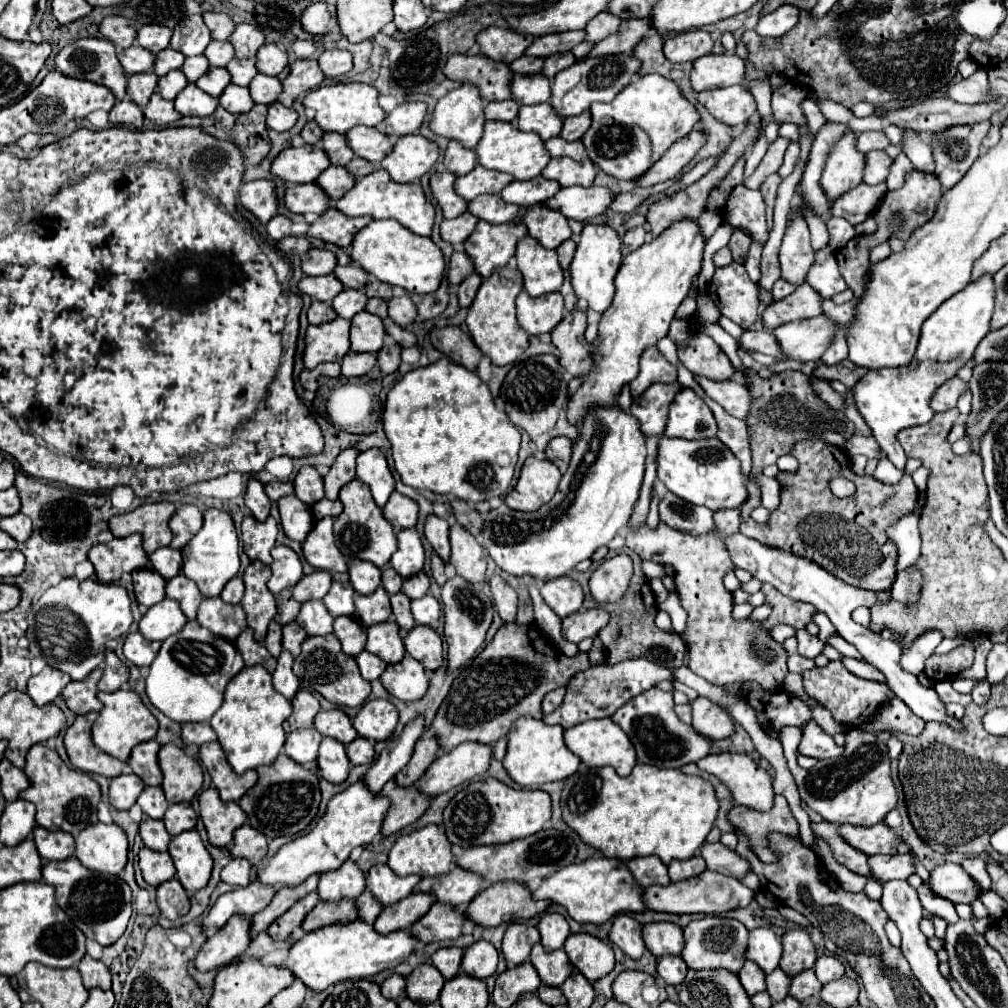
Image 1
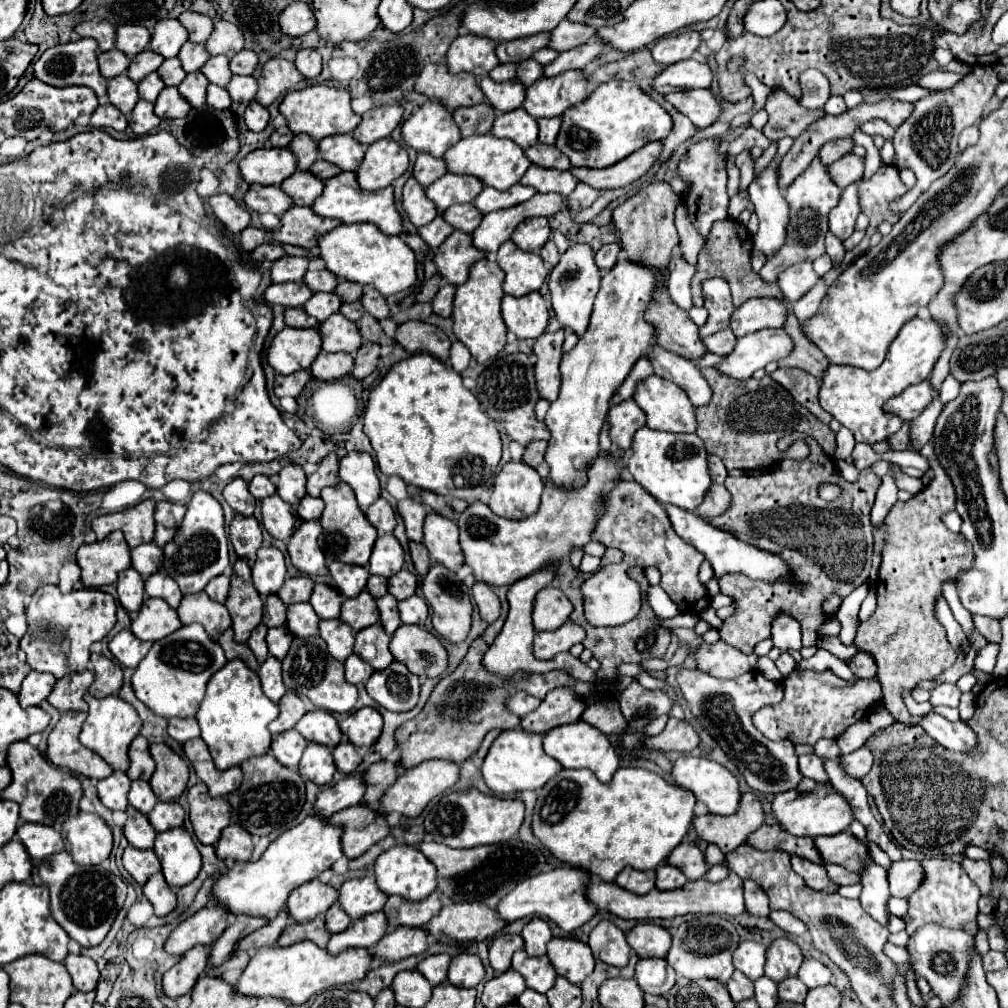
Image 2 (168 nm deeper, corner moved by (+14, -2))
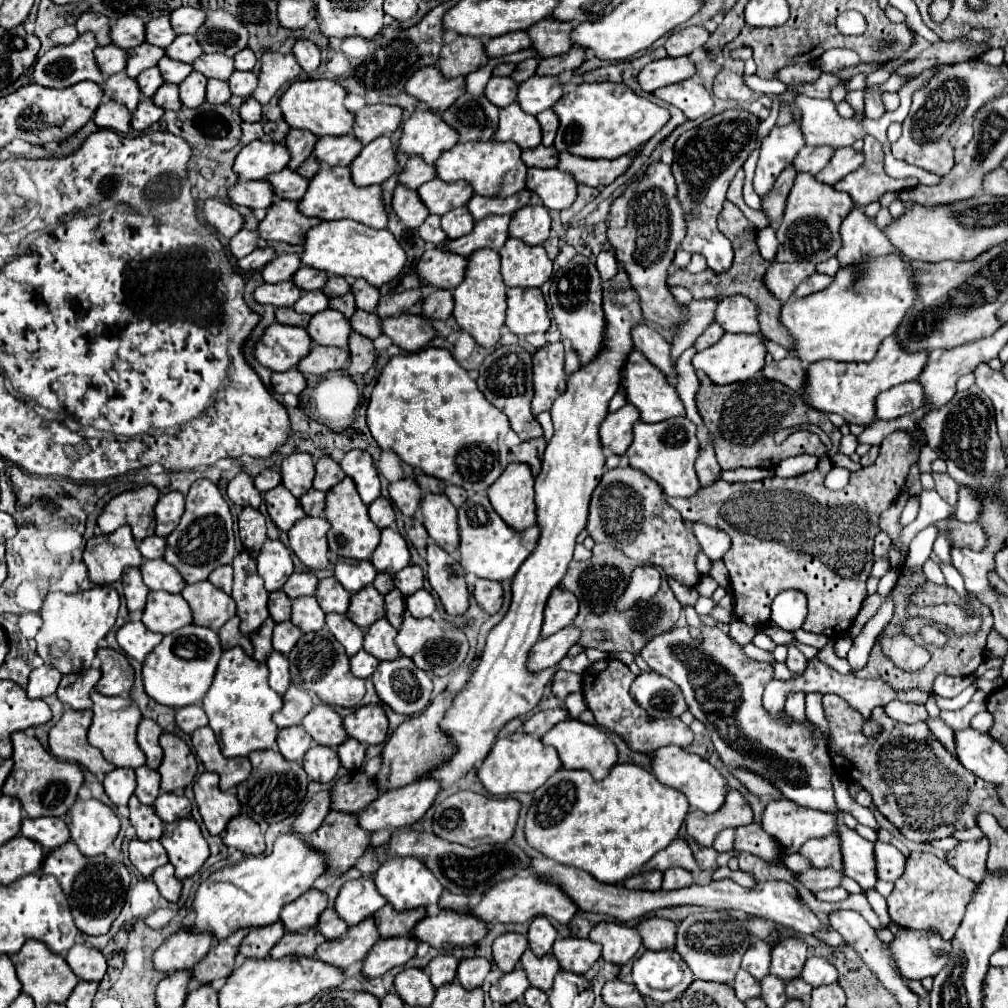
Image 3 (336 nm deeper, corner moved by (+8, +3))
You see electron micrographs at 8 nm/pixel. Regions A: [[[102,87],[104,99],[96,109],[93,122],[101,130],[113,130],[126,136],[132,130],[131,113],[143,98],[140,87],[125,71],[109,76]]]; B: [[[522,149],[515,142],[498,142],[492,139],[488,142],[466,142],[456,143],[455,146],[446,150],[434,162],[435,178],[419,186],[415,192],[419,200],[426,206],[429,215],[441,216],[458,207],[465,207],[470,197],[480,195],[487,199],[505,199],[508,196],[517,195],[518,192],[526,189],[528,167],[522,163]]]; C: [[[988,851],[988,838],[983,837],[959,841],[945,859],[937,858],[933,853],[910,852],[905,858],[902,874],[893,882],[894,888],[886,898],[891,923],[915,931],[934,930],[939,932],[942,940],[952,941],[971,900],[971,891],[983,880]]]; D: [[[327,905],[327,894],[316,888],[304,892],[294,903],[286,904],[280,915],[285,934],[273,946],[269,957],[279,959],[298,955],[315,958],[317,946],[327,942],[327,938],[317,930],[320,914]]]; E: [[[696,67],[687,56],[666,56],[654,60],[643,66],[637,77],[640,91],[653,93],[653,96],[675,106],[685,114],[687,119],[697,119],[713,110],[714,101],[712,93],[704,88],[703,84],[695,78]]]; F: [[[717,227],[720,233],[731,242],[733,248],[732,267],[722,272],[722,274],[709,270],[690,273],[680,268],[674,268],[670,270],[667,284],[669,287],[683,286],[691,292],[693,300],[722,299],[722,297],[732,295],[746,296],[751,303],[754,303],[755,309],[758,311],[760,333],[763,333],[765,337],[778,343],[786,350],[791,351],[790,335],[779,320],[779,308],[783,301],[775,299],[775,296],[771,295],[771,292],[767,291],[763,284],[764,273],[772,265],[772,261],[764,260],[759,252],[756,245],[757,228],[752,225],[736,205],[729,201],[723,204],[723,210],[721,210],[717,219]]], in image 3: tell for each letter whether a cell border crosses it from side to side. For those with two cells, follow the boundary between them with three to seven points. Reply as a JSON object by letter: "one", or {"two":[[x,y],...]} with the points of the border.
{"A":{"two":[[104,98],[111,98],[120,102],[130,113]]},"B":{"two":[[435,177],[444,182],[462,180],[469,185],[473,194]]},"C":{"two":[[945,858],[945,861],[960,875],[976,883]]},"D":{"two":[[316,927],[310,927],[306,931],[285,931]]},"E":{"two":[[694,77],[687,77],[675,83],[658,87],[652,92]]},"F":"one"}

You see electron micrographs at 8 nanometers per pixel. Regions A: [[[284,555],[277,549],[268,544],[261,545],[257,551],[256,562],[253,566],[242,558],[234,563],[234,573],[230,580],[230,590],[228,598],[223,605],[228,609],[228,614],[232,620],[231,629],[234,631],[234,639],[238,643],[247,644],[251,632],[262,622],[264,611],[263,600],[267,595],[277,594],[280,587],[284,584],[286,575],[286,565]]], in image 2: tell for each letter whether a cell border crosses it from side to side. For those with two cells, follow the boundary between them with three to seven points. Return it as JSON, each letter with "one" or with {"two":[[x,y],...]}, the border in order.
{"A":{"two":[[251,566],[250,574],[253,586],[263,598]]}}

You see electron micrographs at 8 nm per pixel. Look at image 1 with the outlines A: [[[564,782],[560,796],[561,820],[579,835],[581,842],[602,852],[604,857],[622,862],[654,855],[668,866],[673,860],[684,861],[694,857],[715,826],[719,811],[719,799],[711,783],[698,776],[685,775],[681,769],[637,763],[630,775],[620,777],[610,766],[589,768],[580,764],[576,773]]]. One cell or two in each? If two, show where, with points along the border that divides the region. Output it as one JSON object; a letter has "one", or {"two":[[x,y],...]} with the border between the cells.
{"A":"one"}

